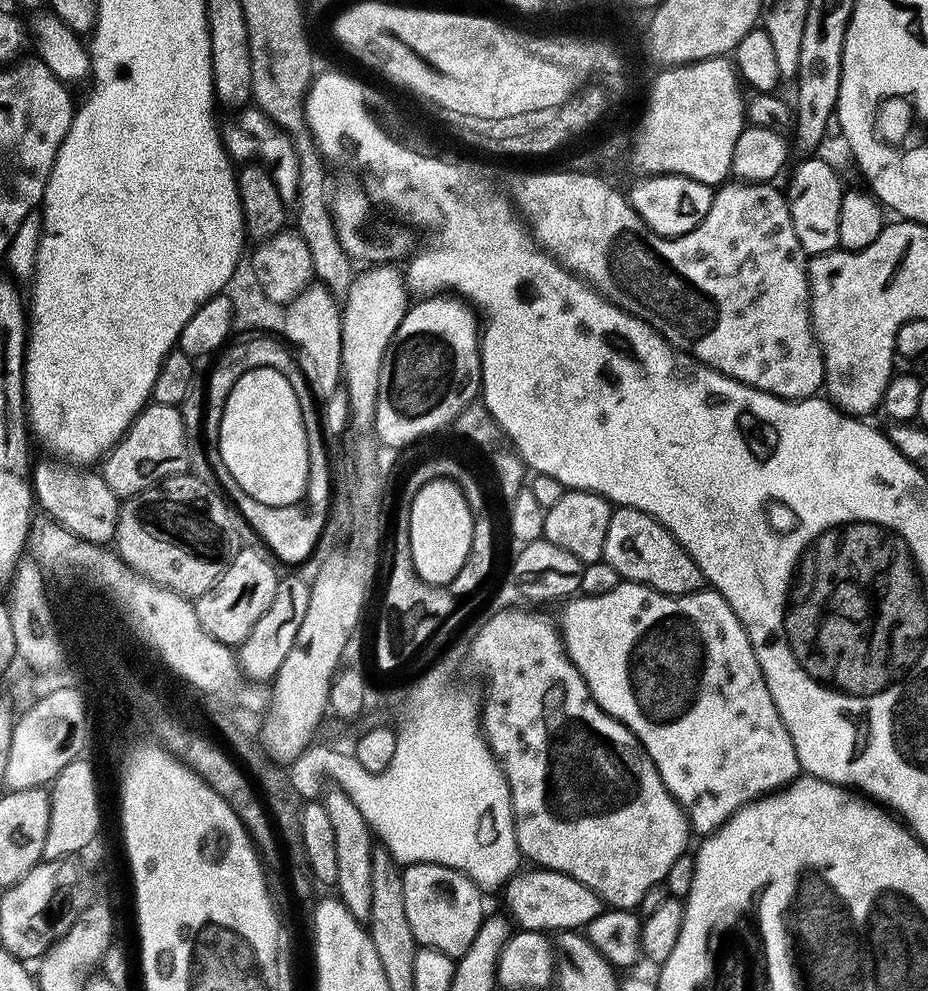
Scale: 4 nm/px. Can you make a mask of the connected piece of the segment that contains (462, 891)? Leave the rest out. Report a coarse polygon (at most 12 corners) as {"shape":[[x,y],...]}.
{"shape":[[441,864],[403,869],[420,948],[466,954],[485,893]]}

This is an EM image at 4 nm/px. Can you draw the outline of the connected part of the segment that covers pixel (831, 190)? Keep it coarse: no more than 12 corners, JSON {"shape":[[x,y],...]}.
{"shape":[[804,158],[786,187],[805,253],[840,248],[846,184],[826,161]]}

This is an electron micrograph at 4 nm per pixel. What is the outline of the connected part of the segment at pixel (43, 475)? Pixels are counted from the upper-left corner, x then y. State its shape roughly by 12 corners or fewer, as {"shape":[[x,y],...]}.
{"shape":[[47,459],[35,503],[78,538],[111,545],[121,497],[99,471]]}

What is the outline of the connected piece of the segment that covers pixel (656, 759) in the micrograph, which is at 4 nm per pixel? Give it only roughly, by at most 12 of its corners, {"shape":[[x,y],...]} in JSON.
{"shape":[[715,590],[563,605],[594,702],[700,834],[801,775]]}

